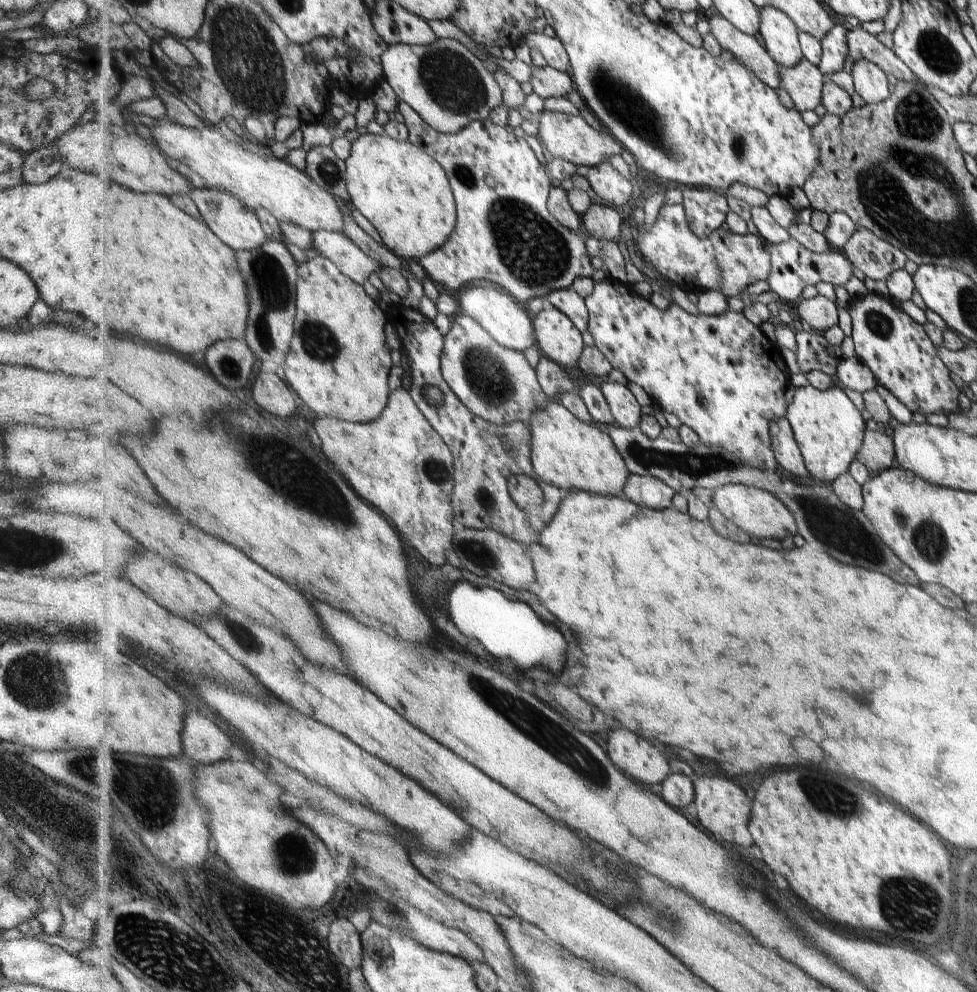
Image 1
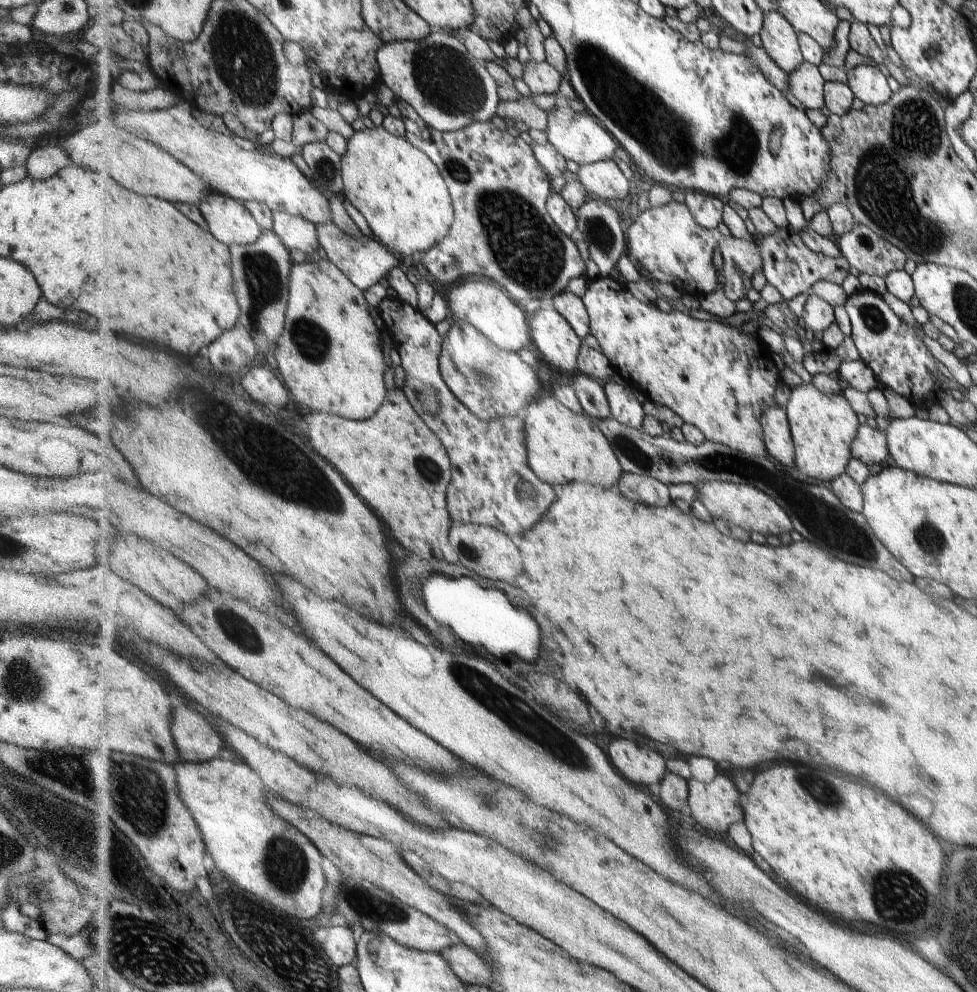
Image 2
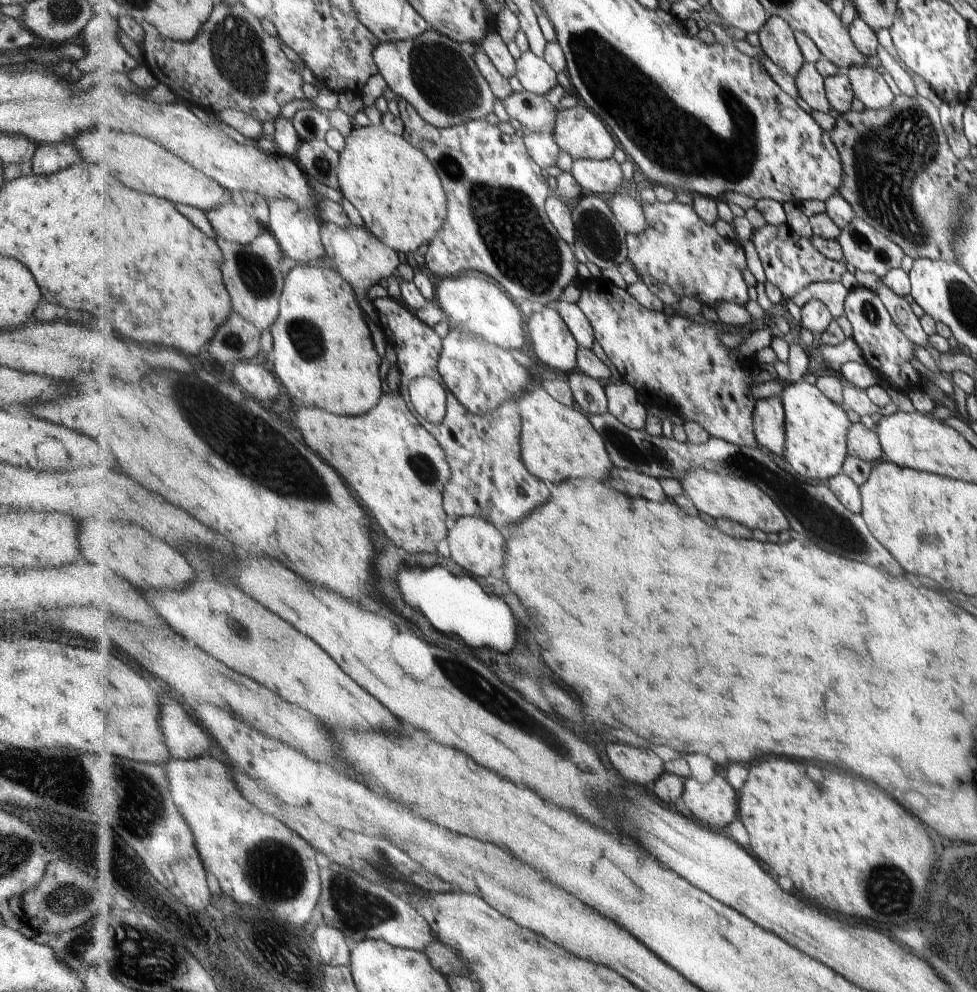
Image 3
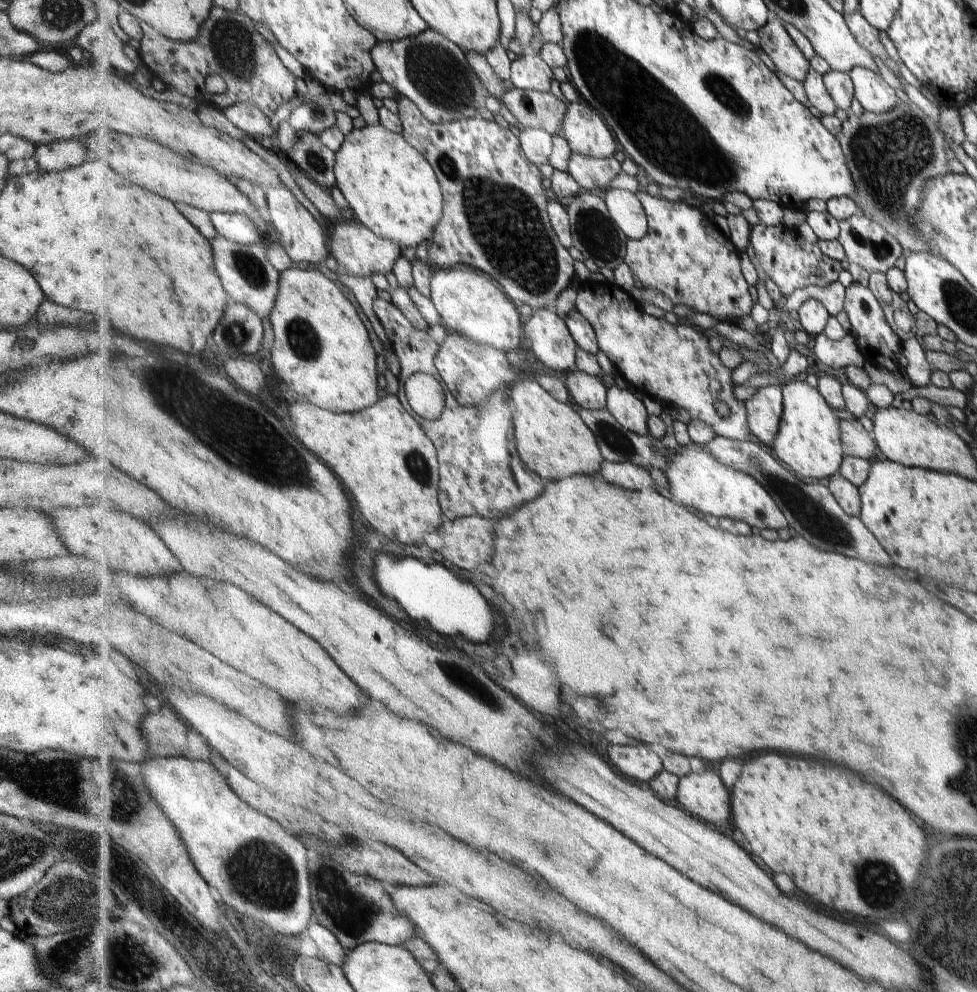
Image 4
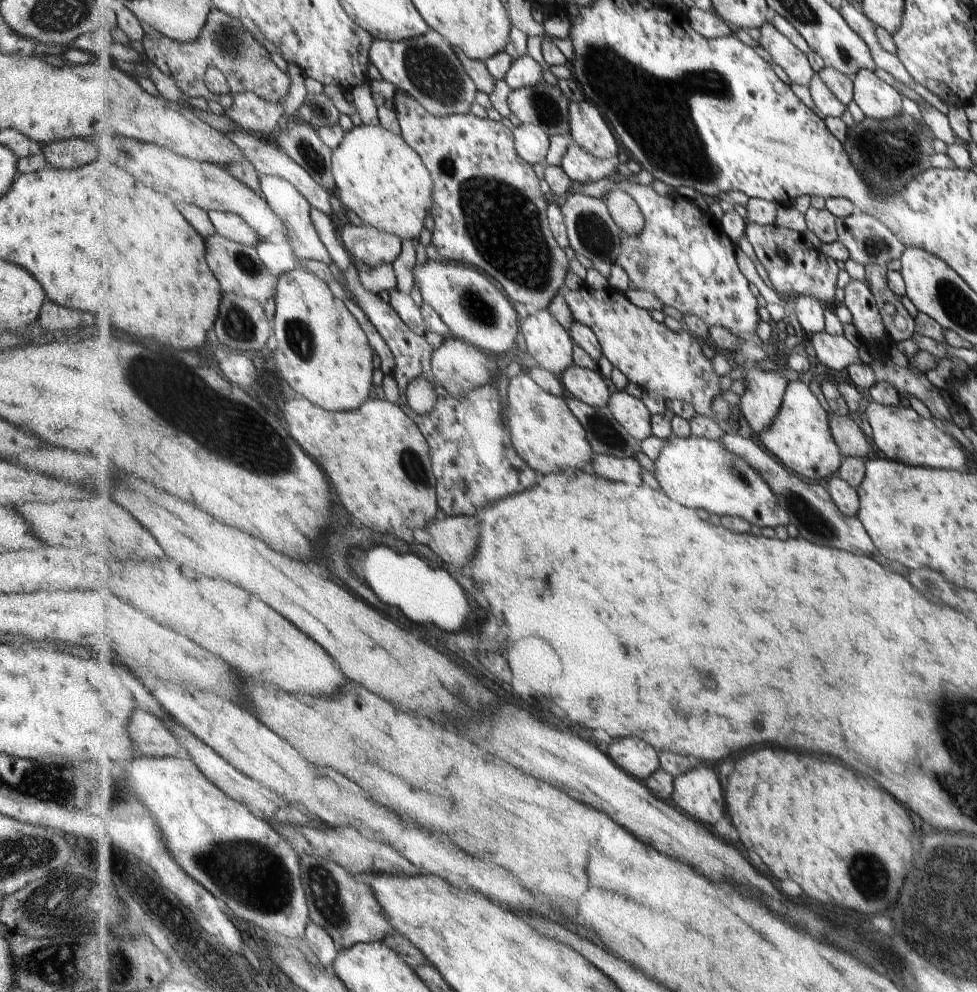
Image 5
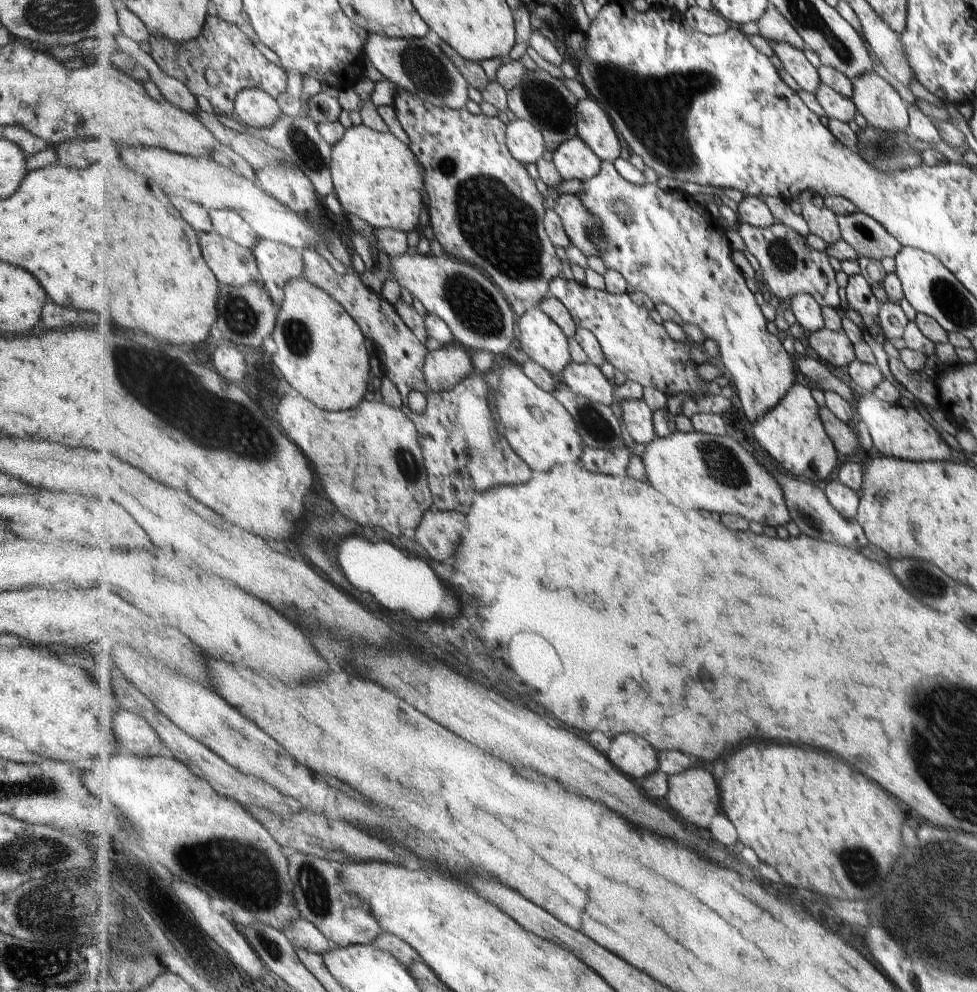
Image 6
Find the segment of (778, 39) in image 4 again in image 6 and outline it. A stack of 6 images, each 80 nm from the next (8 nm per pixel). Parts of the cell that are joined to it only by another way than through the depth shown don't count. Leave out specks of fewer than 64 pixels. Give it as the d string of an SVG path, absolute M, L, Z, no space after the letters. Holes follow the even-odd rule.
M770 40L769 45L798 86L815 95L822 84L822 78L805 51L780 40Z

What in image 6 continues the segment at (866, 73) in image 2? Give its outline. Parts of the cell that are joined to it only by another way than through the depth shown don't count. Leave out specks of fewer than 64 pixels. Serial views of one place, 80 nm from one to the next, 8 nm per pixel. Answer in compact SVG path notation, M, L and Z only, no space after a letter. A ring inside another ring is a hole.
M874 71L854 82L853 99L869 125L889 132L905 131L910 126L908 103Z

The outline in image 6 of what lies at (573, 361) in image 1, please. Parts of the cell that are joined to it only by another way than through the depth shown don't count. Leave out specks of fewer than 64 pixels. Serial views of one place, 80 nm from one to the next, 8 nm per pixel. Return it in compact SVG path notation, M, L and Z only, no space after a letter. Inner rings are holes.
M527 307L519 319L522 357L538 362L560 379L572 361L570 337L541 307Z

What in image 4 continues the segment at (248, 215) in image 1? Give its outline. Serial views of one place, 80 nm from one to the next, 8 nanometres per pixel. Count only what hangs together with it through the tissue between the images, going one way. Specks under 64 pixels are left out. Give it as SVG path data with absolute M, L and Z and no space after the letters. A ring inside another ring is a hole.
M210 213L210 217L218 234L228 241L250 245L263 236L256 223L243 213Z

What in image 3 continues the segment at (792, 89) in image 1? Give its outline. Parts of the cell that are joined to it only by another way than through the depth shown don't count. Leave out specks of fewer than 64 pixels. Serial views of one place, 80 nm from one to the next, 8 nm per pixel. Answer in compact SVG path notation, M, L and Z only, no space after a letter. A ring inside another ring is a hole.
M806 62L796 76L800 98L815 111L829 112L832 106L826 89L826 78L819 72L816 64Z

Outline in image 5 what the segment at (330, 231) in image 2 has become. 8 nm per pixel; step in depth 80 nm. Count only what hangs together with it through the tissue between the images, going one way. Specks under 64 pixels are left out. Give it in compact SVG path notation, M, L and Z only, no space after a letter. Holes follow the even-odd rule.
M347 223L342 228L338 238L343 242L343 246L346 252L349 254L349 258L352 262L361 261L371 269L374 269L382 264L393 264L393 262L395 262L395 260L397 260L397 258L399 258L403 252L403 240L401 240L397 235L379 231L375 227L366 225L365 223L360 225Z

